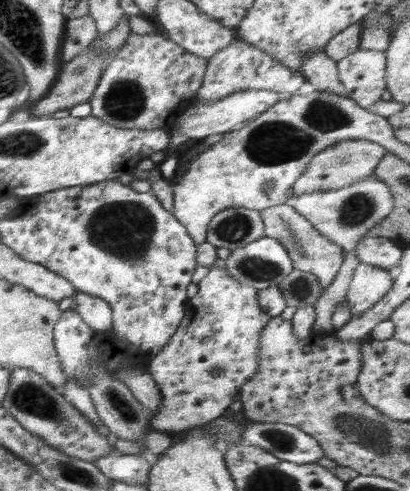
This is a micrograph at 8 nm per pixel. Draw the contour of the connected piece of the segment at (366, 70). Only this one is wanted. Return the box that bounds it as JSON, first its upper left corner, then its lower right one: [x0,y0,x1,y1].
[339,48,386,108]

